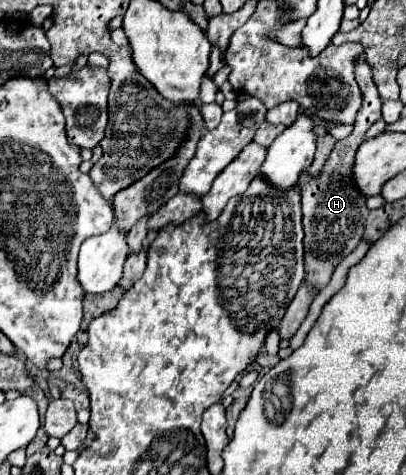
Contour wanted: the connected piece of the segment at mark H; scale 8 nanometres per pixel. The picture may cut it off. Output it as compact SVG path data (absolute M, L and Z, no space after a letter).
M364 54L356 60L356 82L364 94L364 110L360 110L360 116L354 124L354 132L336 144L332 150L332 156L328 158L328 164L322 168L318 180L312 180L308 172L302 172L300 188L302 188L302 226L304 226L304 248L306 248L306 276L312 276L312 284L316 288L324 288L330 282L330 276L340 260L344 260L360 242L364 232L364 216L368 216L366 200L360 198L360 192L350 182L350 168L352 168L352 156L356 154L356 148L364 140L364 132L380 120L380 106L382 100L378 96L376 84L372 80L372 70L366 64Z

